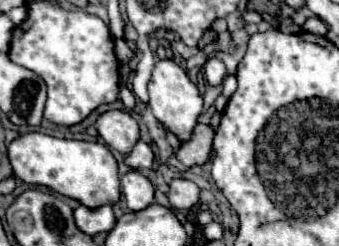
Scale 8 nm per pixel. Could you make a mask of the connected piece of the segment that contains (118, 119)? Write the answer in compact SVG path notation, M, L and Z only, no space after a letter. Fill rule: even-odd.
M111 109L107 113L101 113L95 121L97 133L101 139L119 153L129 153L131 147L139 141L139 125L137 121L121 109Z

